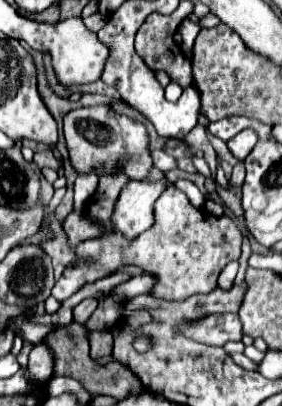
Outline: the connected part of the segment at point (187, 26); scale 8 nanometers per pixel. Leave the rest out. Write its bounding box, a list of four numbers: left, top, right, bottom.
[178,19,200,57]

